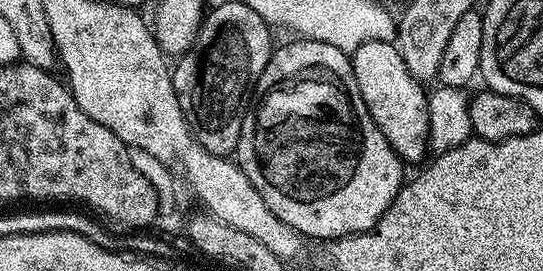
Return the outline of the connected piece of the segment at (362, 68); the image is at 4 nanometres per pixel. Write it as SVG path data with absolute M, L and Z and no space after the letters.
M368 42L352 51L351 61L355 72L355 84L359 84L359 96L367 104L367 112L391 144L402 163L417 162L429 147L427 90L411 76L403 56L393 42Z

